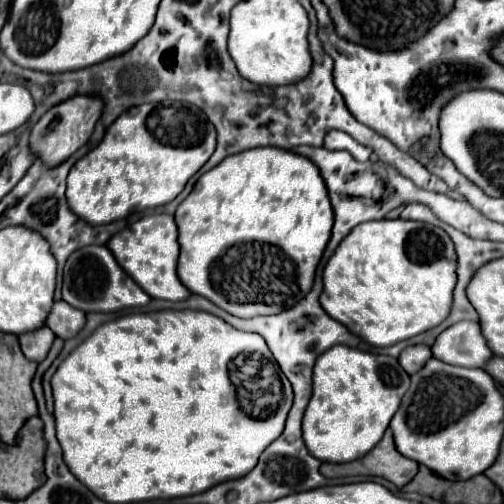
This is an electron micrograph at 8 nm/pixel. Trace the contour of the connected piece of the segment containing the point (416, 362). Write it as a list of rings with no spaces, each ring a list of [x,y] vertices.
[[[406,346],[400,354],[400,364],[408,374],[416,374],[432,358],[430,346]]]

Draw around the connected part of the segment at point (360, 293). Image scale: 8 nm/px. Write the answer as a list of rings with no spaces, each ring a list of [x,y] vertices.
[[[408,220],[356,226],[324,268],[322,308],[364,342],[384,348],[438,326],[452,304],[456,284],[454,244],[442,228]]]

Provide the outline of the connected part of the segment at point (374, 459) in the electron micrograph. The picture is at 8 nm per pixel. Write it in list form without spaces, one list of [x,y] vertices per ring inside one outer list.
[[[386,430],[378,446],[368,452],[364,458],[350,464],[322,464],[320,472],[326,478],[366,474],[366,476],[382,476],[396,484],[398,488],[406,486],[418,472],[418,464],[406,456],[402,456],[392,440],[392,432]]]

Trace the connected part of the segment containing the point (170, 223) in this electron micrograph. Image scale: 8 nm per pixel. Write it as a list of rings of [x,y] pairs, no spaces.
[[[170,214],[142,216],[124,230],[116,232],[106,246],[112,250],[114,258],[126,270],[126,274],[132,276],[138,282],[138,286],[148,292],[148,296],[170,302],[180,302],[190,296],[188,288],[176,276],[180,246],[178,246],[178,228],[174,216]]]

